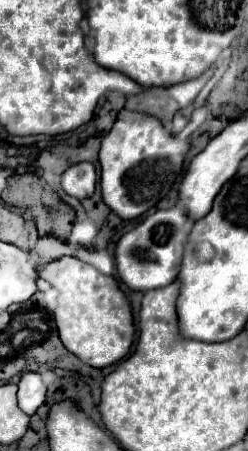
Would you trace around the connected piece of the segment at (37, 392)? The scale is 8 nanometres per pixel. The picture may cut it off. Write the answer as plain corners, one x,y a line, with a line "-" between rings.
27,372
19,380
19,408
27,414
33,416
37,408
45,402
45,384
41,382
41,376
35,372

